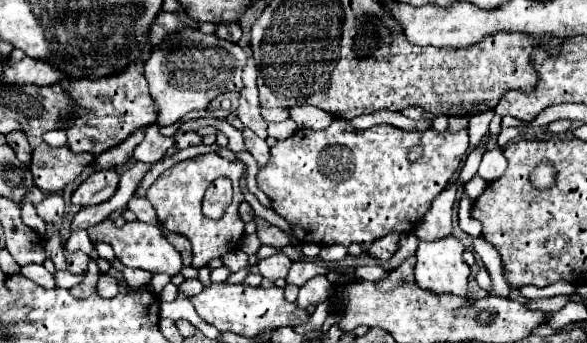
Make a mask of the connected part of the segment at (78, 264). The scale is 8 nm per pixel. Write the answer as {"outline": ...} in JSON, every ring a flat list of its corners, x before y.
{"outline":[[75,251,75,253,65,253,65,261,67,261,67,269,71,273,81,273,81,271,87,271,87,261,89,257,81,251]]}

